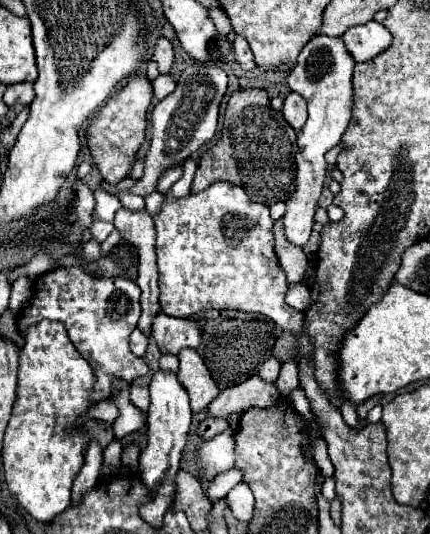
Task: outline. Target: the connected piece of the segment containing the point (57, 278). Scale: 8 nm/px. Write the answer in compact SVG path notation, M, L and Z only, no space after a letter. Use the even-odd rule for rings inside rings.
M56 267L34 281L34 297L18 313L16 329L22 333L42 319L64 323L70 341L88 359L96 377L90 395L94 403L110 399L114 379L132 383L136 377L150 371L144 360L134 355L129 347L130 333L140 319L140 287L130 279L102 279L90 275L84 267Z

